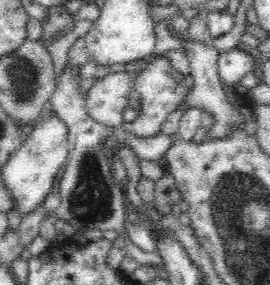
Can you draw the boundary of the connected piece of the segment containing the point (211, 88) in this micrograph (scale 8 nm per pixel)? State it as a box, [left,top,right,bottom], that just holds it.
[183,41,247,139]

